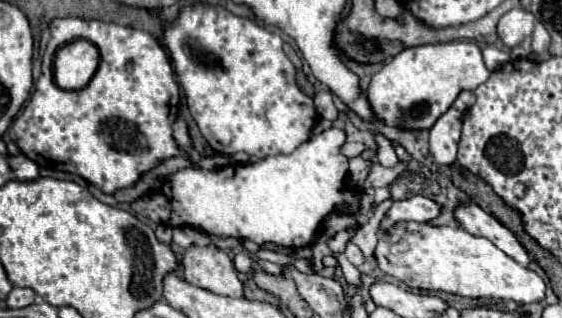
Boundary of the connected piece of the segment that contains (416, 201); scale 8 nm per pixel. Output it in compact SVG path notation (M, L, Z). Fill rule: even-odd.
M416 194L408 200L396 200L380 222L380 232L388 232L398 222L430 222L440 216L440 204L428 196Z

